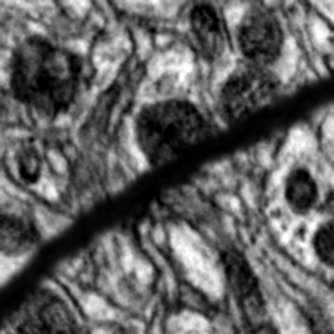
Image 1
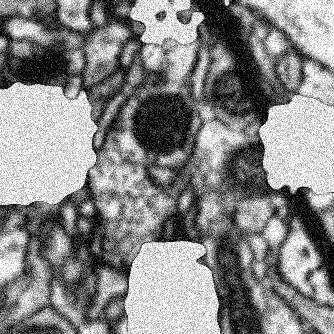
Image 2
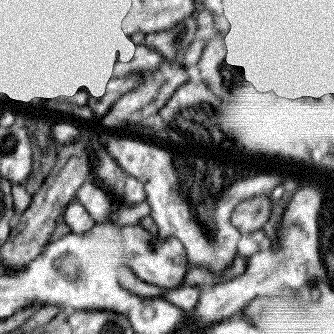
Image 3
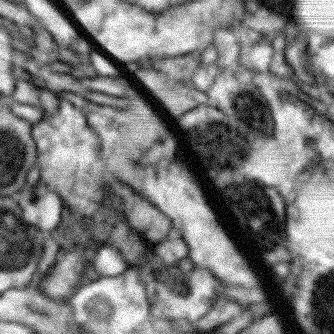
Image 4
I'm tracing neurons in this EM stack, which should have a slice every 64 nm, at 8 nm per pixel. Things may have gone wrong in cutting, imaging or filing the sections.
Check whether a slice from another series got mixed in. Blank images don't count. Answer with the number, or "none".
none

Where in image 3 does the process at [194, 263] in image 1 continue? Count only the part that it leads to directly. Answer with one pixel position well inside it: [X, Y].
[163, 262]

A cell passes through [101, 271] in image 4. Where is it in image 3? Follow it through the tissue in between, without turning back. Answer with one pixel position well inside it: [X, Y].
[77, 219]

